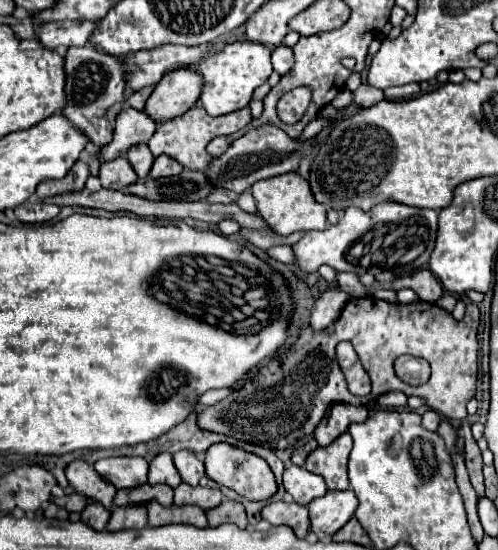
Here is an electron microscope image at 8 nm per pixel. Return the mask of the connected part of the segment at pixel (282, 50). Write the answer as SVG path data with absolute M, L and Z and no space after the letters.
M279 45L273 53L271 53L271 63L273 63L273 69L279 73L279 75L285 75L295 59L293 59L293 51L287 47L287 45Z

